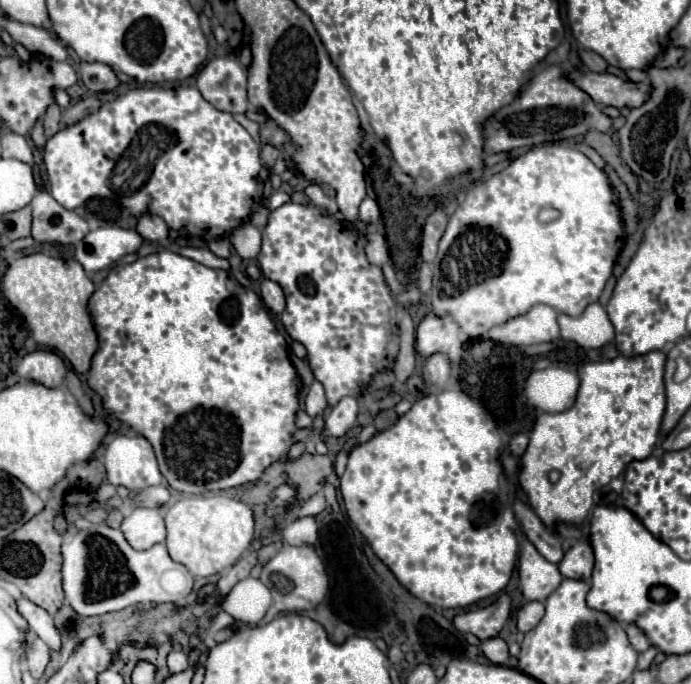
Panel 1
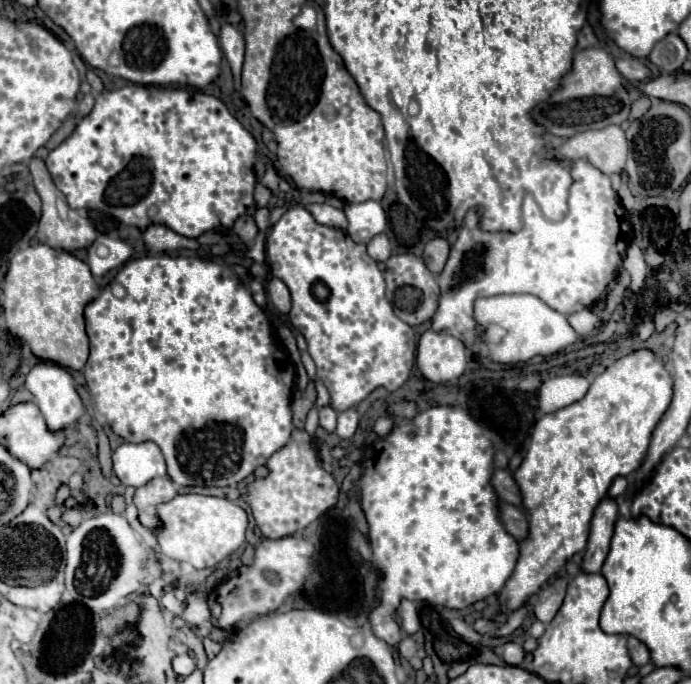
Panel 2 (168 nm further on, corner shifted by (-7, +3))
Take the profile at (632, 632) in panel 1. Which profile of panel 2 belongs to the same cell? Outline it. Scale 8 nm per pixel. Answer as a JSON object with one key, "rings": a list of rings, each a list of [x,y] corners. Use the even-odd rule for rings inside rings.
{"rings":[[[627,637],[627,641],[629,641],[629,655],[631,655],[631,661],[637,665],[637,667],[641,667],[641,665],[645,665],[651,657],[649,657],[649,649],[645,647],[645,643],[641,643],[637,637]]]}

